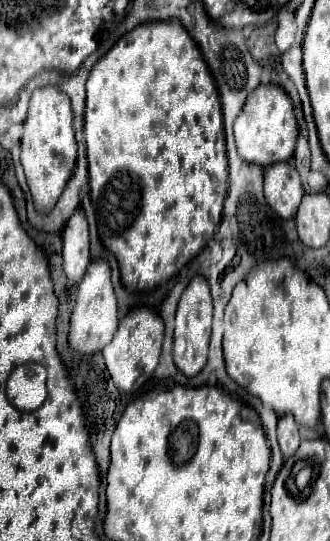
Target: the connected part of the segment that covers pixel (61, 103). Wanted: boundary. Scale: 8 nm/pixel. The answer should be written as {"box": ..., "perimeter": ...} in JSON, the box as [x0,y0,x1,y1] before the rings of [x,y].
{"box":[22,85,76,211],"perimeter":[[[54,85],[40,87],[30,97],[30,109],[22,135],[22,167],[38,211],[50,211],[64,191],[76,165],[76,139],[72,127],[72,107],[68,97]]]}

